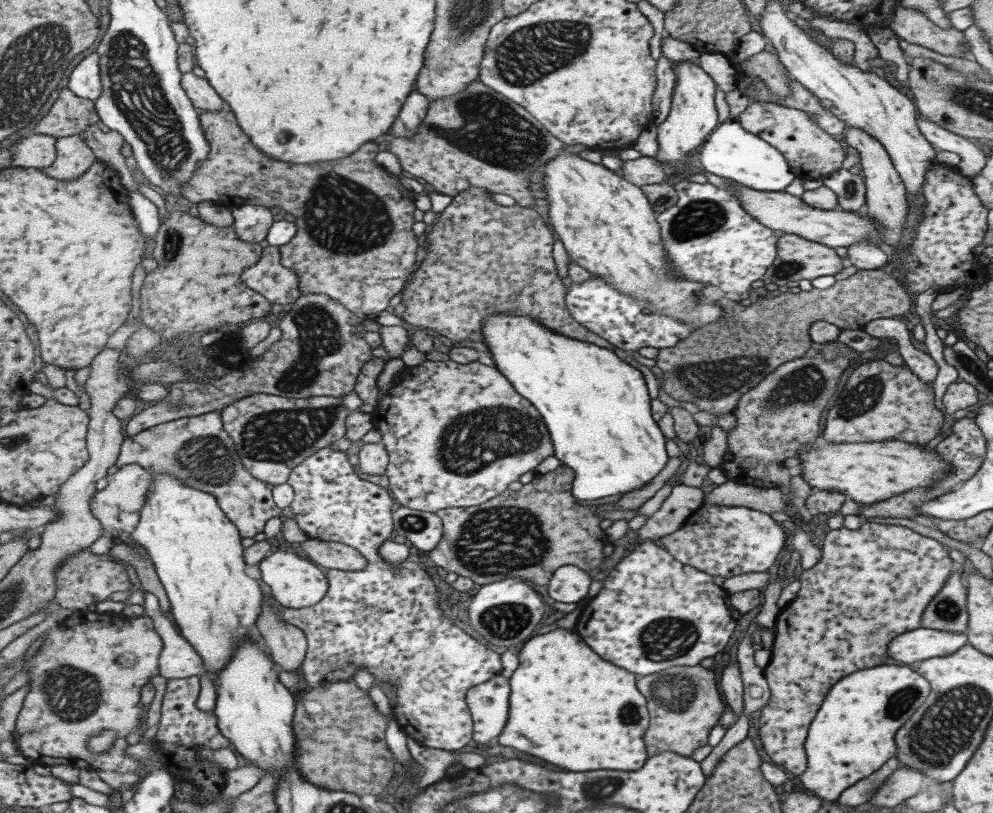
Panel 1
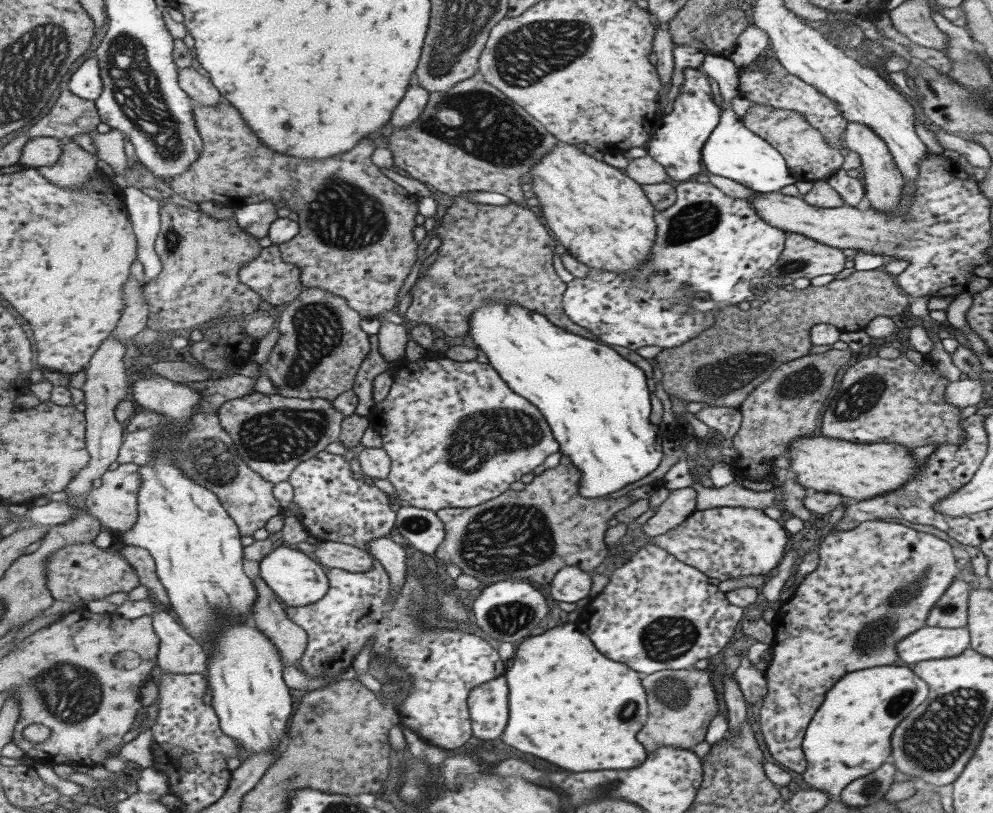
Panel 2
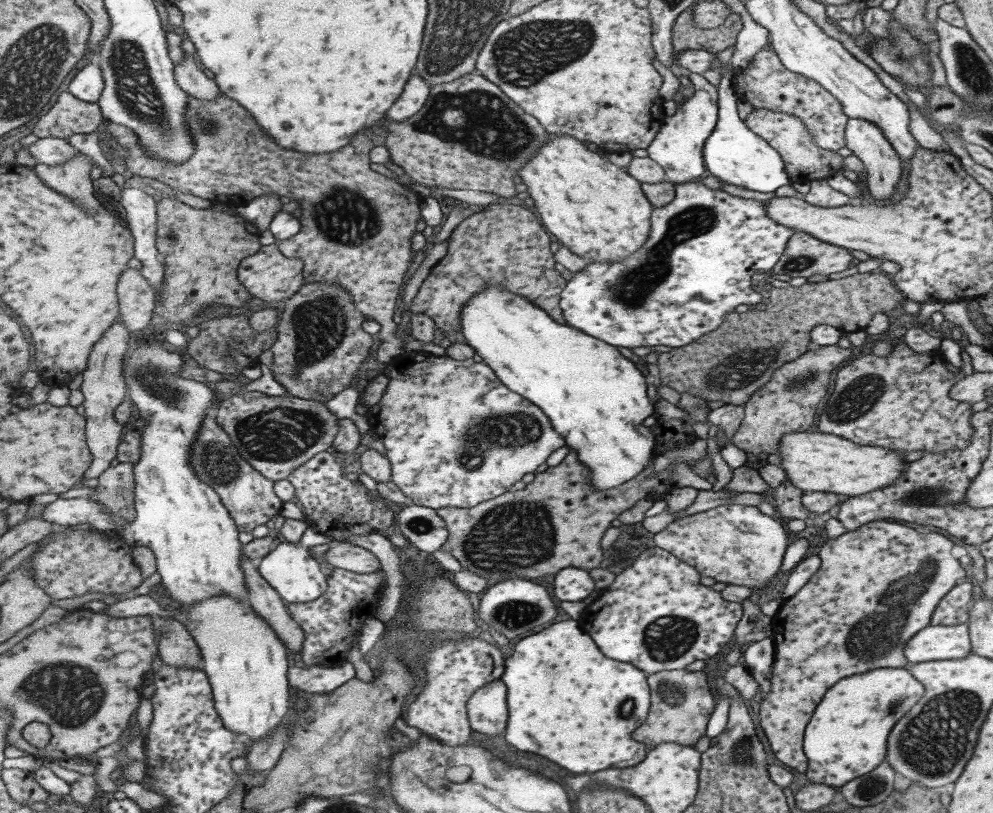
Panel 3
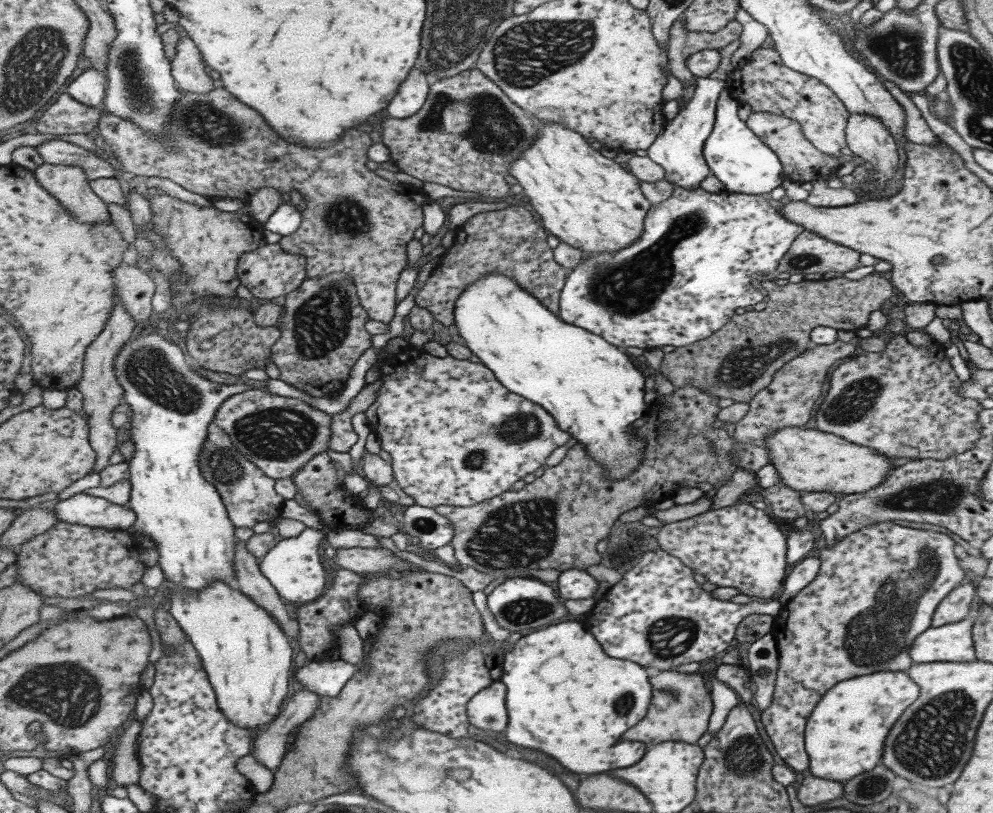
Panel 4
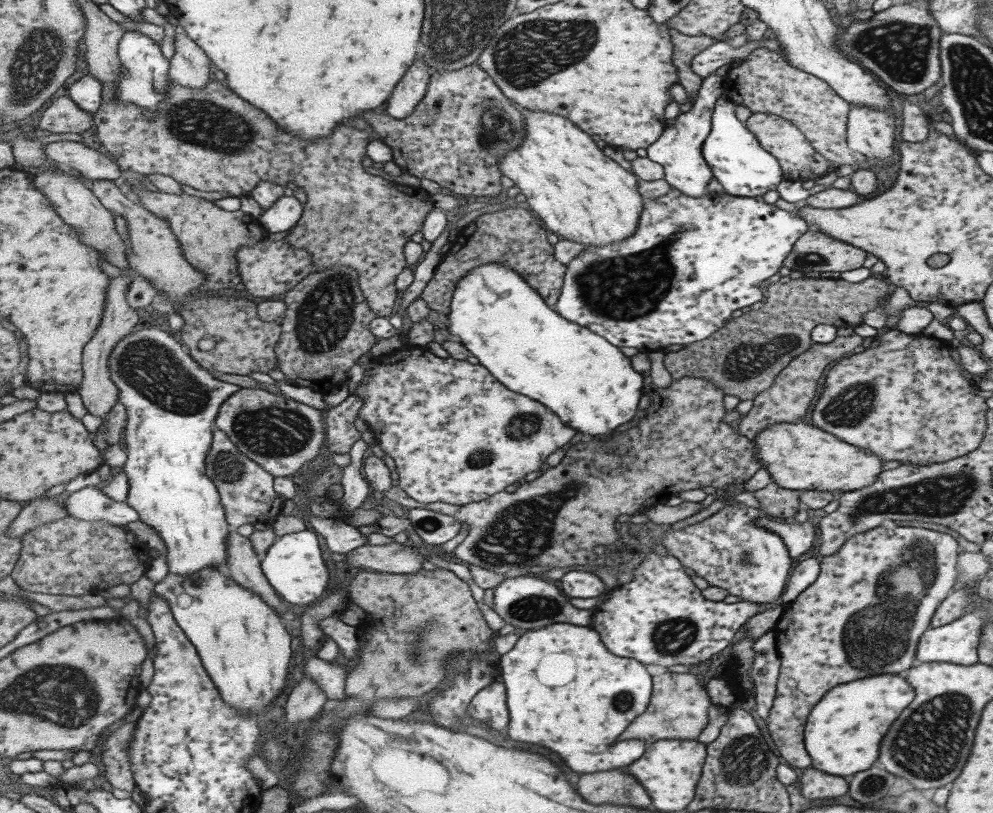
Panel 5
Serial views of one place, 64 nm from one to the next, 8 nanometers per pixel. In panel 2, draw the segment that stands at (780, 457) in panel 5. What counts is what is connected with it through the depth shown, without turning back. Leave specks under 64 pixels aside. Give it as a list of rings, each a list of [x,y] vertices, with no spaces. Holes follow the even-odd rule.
[[[807,436],[797,438],[789,444],[787,454],[783,454],[789,460],[789,478],[797,480],[807,492],[829,492],[839,494],[847,500],[863,500],[873,498],[875,494],[899,488],[903,482],[907,482],[911,476],[917,474],[917,462],[909,456],[909,452],[903,446],[897,444],[849,444],[845,440],[829,440],[825,436]]]

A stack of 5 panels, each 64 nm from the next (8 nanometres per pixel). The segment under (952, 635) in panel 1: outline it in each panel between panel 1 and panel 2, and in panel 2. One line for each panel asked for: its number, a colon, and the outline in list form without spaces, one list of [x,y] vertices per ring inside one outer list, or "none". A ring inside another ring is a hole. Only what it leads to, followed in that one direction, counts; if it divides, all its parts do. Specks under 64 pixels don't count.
2: [[[923,626],[897,644],[897,654],[903,662],[915,664],[923,660],[955,658],[969,648],[967,626],[961,628],[937,628]]]

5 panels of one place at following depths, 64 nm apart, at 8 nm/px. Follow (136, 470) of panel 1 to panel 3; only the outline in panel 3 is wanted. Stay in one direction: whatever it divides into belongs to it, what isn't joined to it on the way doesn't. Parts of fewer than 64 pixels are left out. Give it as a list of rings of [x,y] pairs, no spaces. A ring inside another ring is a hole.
[[[119,464],[109,468],[99,478],[99,494],[93,496],[93,500],[101,500],[109,510],[115,512],[117,522],[135,522],[137,520],[137,508],[135,508],[135,464]]]

